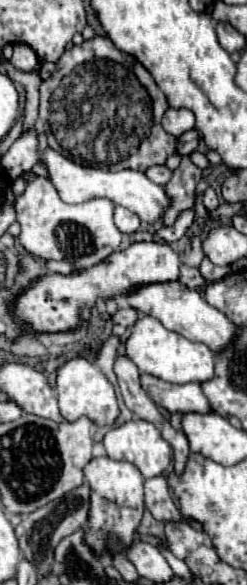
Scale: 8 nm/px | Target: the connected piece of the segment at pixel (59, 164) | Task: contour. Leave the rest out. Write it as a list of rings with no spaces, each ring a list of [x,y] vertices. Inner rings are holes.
[[[48,149],[40,153],[40,161],[46,163],[50,171],[50,181],[56,185],[60,199],[66,203],[84,203],[90,199],[110,199],[116,205],[122,205],[130,211],[134,211],[144,223],[154,225],[158,219],[162,219],[164,211],[170,207],[170,197],[164,191],[164,185],[152,183],[144,173],[134,169],[122,169],[122,171],[104,171],[98,167],[82,167],[72,161],[68,161],[64,155],[56,153],[54,149]]]

